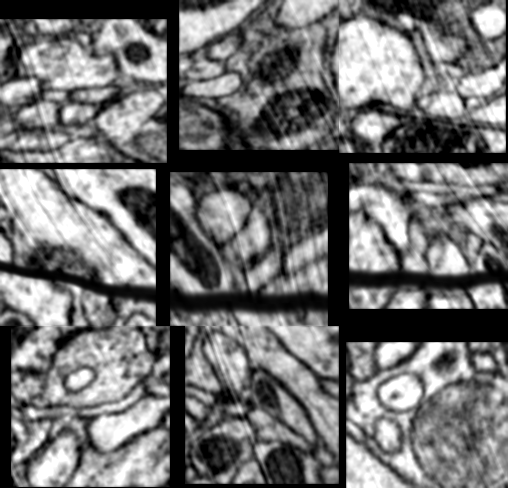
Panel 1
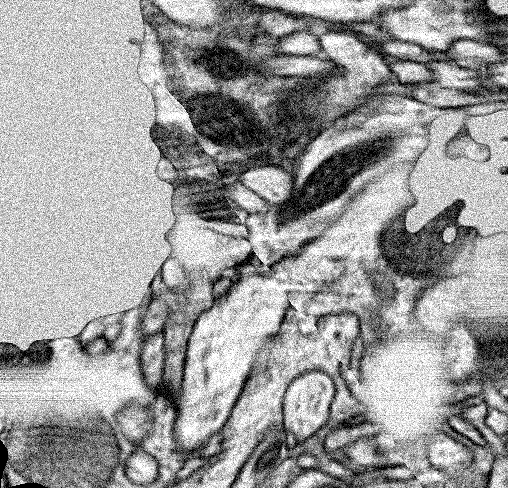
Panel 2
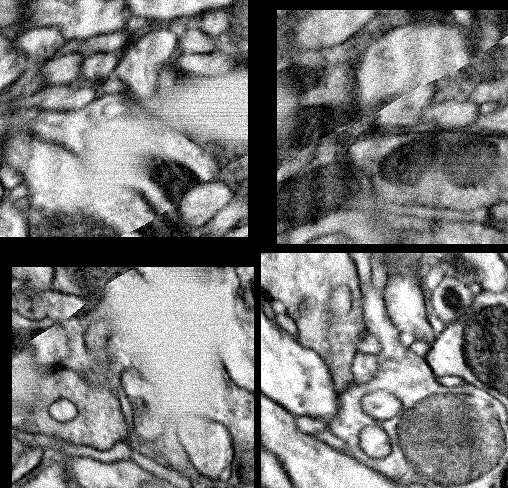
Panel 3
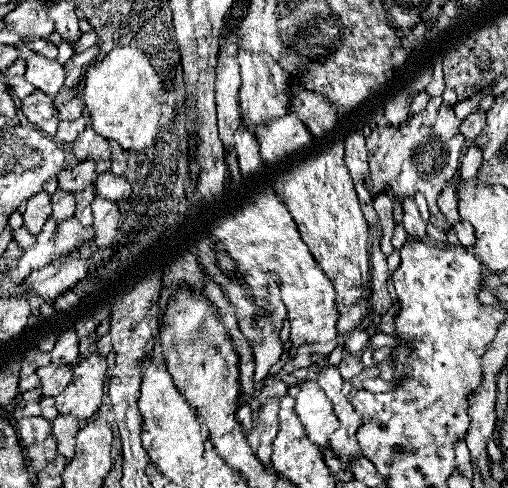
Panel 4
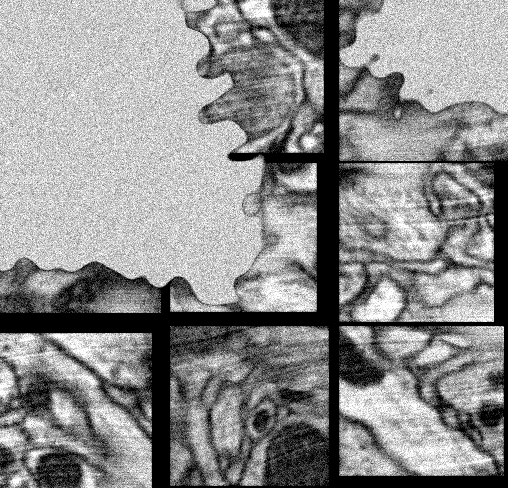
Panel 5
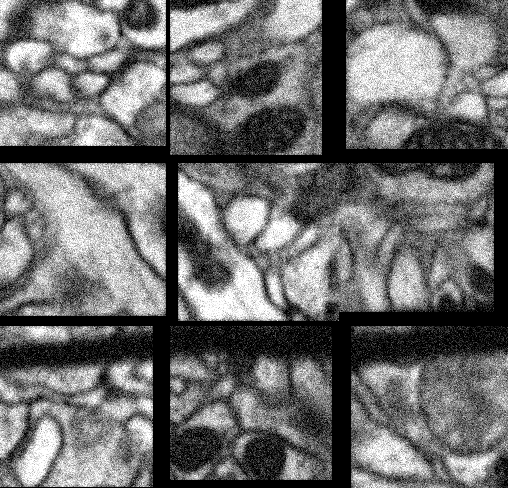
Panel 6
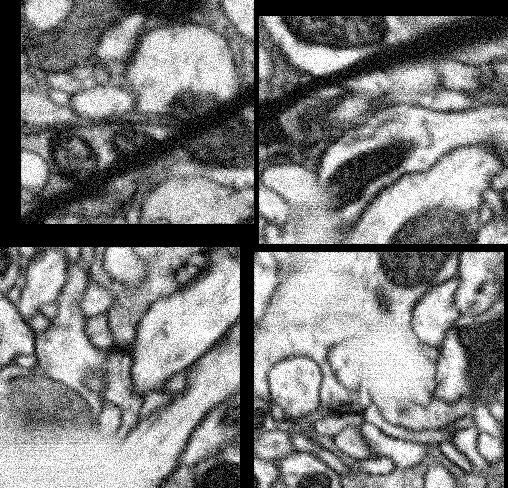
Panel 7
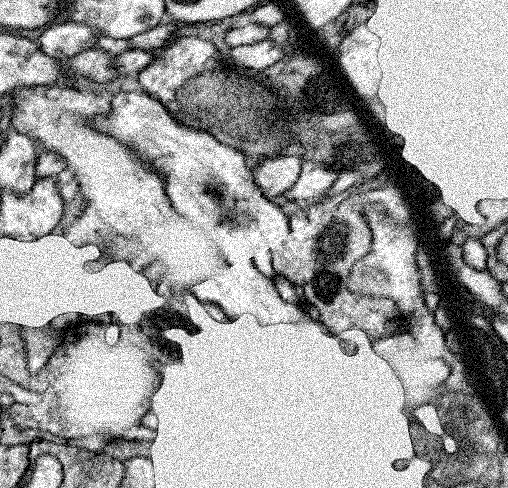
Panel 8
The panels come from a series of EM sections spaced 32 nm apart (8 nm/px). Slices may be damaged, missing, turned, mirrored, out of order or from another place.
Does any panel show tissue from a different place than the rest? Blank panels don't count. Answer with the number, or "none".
4

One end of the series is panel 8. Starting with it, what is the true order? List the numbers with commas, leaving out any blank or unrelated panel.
8, 6, 5, 1, 3, 2, 7

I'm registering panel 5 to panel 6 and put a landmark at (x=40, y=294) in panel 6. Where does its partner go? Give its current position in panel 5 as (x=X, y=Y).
(x=365, y=102)

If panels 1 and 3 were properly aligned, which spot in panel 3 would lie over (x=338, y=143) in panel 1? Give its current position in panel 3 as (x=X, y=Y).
(x=322, y=170)

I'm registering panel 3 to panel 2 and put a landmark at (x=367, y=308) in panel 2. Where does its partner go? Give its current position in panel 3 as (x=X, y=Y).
(x=112, y=360)

